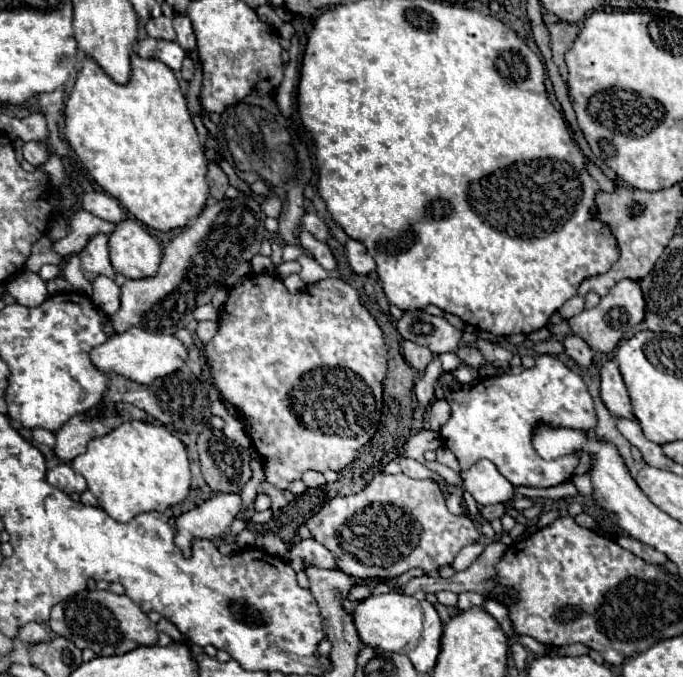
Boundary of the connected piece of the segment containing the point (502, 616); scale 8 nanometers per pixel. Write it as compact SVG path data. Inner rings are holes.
M489 599L487 601L487 607L489 607L489 613L497 619L497 623L501 625L501 629L507 633L507 635L513 635L513 627L511 627L511 621L507 617L507 609L503 605L499 605L499 601L495 599Z

